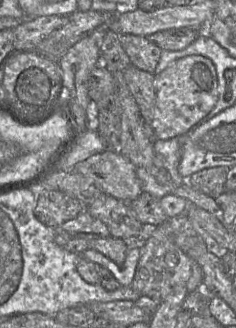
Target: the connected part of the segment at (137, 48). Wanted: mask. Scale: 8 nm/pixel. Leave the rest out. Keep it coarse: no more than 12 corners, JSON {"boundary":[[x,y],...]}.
{"boundary":[[120,34],[131,65],[154,74],[163,50],[145,36]]}

